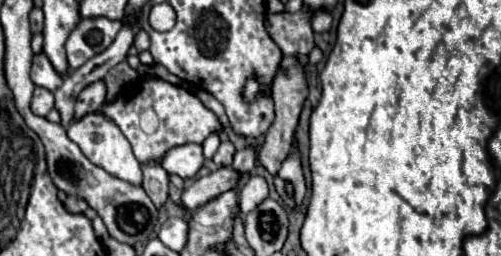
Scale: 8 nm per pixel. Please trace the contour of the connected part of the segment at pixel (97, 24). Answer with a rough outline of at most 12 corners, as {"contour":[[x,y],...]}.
{"contour":[[82,19],[66,41],[70,69],[108,49],[120,21]]}

